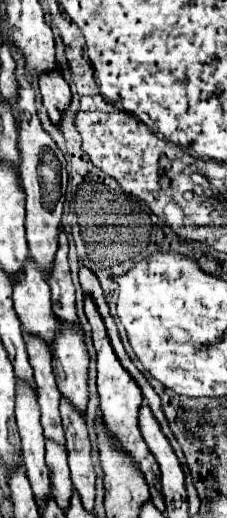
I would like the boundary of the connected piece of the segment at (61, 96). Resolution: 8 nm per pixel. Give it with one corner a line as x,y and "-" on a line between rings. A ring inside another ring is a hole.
59,68
43,72
39,76
39,88
43,94
43,106
51,118
51,122
59,124
61,114
67,110
69,102
71,102
71,90
69,84
65,82
63,74

